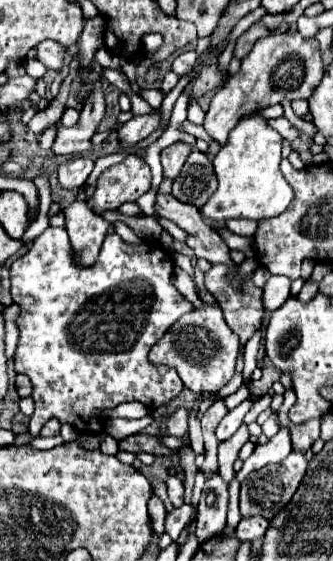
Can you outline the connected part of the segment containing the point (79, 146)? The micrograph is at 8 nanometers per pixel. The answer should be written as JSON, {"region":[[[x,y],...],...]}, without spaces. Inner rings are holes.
{"region":[[[103,75],[95,79],[93,91],[91,91],[93,103],[85,101],[77,125],[57,127],[57,137],[51,147],[55,155],[81,155],[91,149],[91,137],[97,131],[97,125],[105,115],[105,95],[101,89],[101,81],[103,81]]]}

